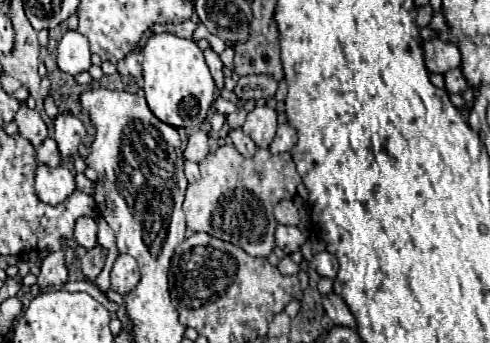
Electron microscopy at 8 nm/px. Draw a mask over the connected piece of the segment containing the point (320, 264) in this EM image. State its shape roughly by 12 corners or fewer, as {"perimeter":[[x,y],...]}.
{"perimeter":[[318,253],[310,265],[320,277],[336,277],[334,255]]}

